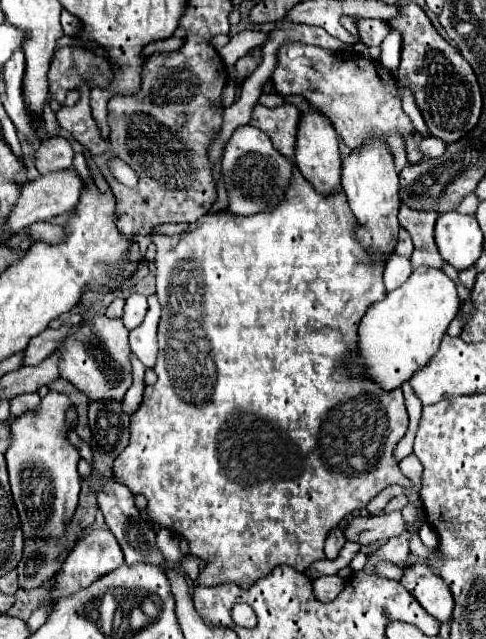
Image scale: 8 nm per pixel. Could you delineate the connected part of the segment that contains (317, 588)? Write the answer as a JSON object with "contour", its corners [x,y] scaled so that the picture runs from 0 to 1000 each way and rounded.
{"contour":[[[693,898],[660,901],[644,911],[644,930],[656,942],[689,939],[706,920],[710,920],[710,905],[693,901]]]}

